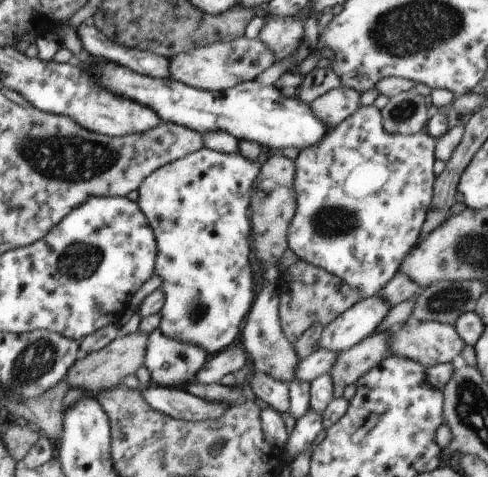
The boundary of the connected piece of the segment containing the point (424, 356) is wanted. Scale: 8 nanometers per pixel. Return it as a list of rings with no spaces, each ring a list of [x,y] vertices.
[[[411,316],[403,325],[394,327],[392,334],[388,336],[390,355],[402,354],[414,362],[420,362],[425,368],[440,363],[460,361],[464,346],[466,342],[458,336],[454,325],[438,321],[419,321],[414,316]]]

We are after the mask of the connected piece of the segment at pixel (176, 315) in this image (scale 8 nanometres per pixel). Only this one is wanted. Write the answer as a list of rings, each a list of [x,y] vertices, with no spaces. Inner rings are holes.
[[[206,147],[187,154],[154,171],[138,189],[137,203],[148,216],[157,236],[157,272],[162,278],[163,307],[159,329],[166,338],[194,344],[214,355],[230,346],[238,334],[244,316],[253,308],[252,266],[250,266],[250,190],[261,170],[260,162],[248,160],[239,152],[222,154]]]

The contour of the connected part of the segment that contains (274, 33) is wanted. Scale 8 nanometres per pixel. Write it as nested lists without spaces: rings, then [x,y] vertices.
[[[308,9],[296,16],[271,16],[261,28],[258,39],[276,54],[276,62],[286,59],[301,44],[304,38],[304,24],[308,19]]]

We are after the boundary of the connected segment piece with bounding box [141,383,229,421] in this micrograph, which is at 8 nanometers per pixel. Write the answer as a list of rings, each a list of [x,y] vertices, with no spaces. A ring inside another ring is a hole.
[[[153,383],[141,389],[141,393],[154,410],[161,411],[162,414],[170,415],[170,418],[175,419],[210,420],[210,418],[224,416],[229,408],[224,402],[200,400],[186,389],[162,387]]]

